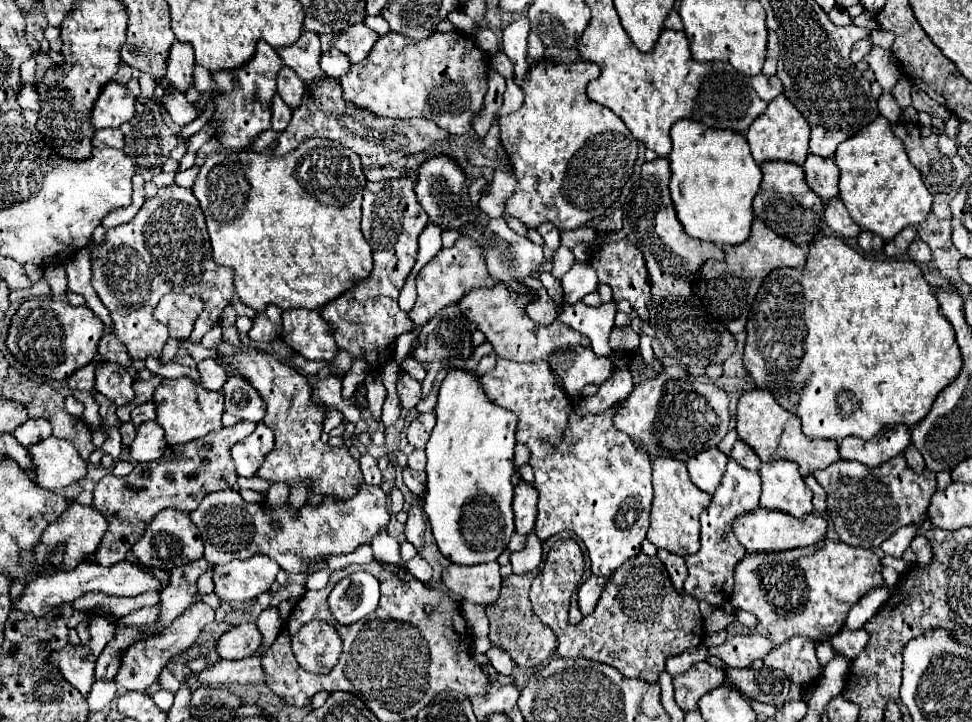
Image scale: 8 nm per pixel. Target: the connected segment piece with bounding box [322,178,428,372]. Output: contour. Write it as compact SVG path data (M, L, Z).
M410 178L366 184L362 202L362 234L372 246L374 268L370 278L348 290L342 298L332 300L332 306L326 304L322 308L322 318L328 322L338 350L348 352L352 360L362 356L370 372L378 372L392 362L398 336L414 330L410 316L398 308L398 294L414 268L418 236L426 224L428 216L414 194L414 182Z

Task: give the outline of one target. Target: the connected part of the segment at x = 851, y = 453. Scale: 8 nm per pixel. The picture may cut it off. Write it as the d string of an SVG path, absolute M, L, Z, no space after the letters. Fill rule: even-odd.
M902 426L884 428L874 440L858 440L846 438L838 444L838 452L842 460L858 460L868 468L876 468L886 460L902 454L910 444L910 430Z

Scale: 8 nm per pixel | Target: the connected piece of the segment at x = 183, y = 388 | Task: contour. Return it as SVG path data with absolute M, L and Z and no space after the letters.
M182 376L182 378L176 378L176 380L164 378L160 382L160 386L154 390L152 402L156 404L156 414L158 414L156 422L164 428L166 442L170 446L202 438L206 434L222 428L222 422L220 422L222 412L224 412L222 410L222 402L224 402L222 394L220 392L204 390L202 386L198 386L188 376Z

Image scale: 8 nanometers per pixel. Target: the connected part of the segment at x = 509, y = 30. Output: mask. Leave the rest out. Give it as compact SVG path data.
M522 16L520 20L516 20L514 24L504 28L504 54L516 64L514 76L516 76L516 84L522 86L524 84L524 76L528 72L528 62L526 62L526 38L528 38L530 26L526 16Z

